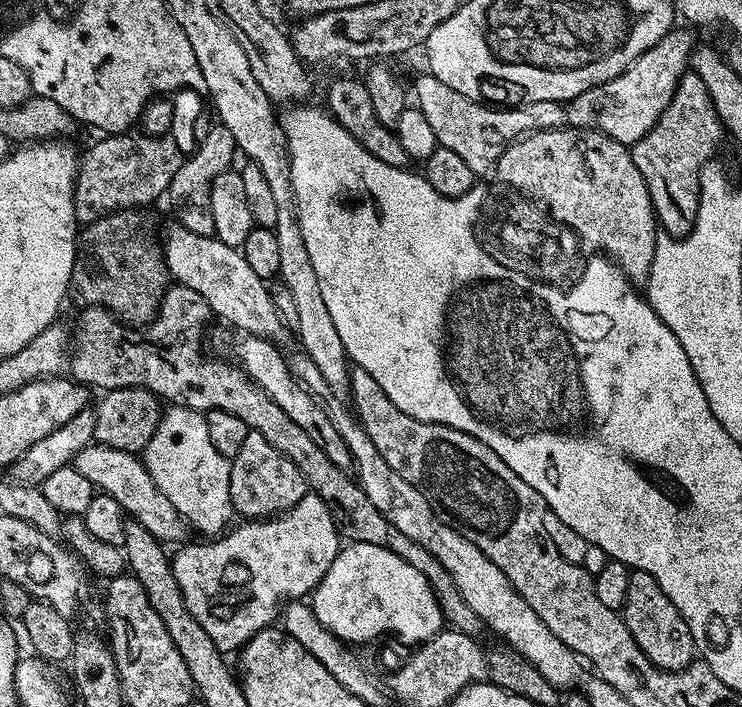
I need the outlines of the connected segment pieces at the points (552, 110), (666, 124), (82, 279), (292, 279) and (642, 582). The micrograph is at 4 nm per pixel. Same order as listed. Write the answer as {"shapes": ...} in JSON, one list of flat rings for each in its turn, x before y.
{"shapes":[[[431,74,417,78,415,103,430,121,437,145,457,152,478,178,484,178,487,172,489,175,498,158,502,158,504,151,521,136,533,130,563,128,566,124,566,108,559,100,534,102,519,108,498,108,479,104,466,98,466,94,458,94,458,90,450,90,446,82]],[[694,71,685,72,674,90,674,98,666,106,656,125,630,148,634,166,638,166,650,198,668,200,668,192,678,192,682,172,701,172,715,157,712,155,723,136,726,136,726,129,706,90,706,82,702,82,702,78,698,78]],[[132,210,110,212,83,225,78,236,78,271,74,276,85,305,105,308,129,326,149,324,170,287,165,257,136,215]],[[300,221,277,222,275,234,278,238,278,259,280,261,279,283,284,283,288,296,292,299,292,312,296,315,296,332,300,335,303,355,309,356,318,366,326,386,336,382,338,364,350,364,348,351,342,346,342,338,338,338,338,330,330,318,330,310,326,310,326,301,322,298,322,286,318,286,318,274,314,274,314,262,310,262,310,254,306,252,306,242,302,242]],[[639,570,629,571,622,615,634,642,638,642,642,654,655,668,666,672,681,672,686,665,693,663,695,656,692,655,698,648,698,641,690,634,690,626,686,618,682,618,678,606,666,598,662,586,658,586,650,574]]]}

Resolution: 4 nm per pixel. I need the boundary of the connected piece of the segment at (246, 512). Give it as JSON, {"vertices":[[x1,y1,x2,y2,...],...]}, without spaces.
{"vertices":[[249,431,242,450,230,460,230,498,232,511,240,518,275,518,288,512,304,496,309,495,308,483,302,478,298,466,294,466,262,434]]}

